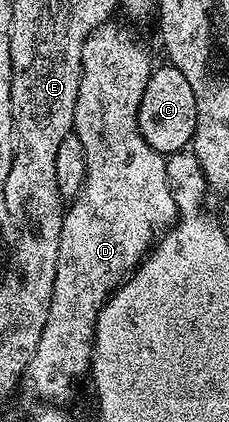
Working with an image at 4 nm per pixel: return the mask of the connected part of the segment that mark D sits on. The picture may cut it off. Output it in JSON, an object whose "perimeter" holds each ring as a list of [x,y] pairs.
{"perimeter":[[[108,20],[103,25],[97,27],[94,32],[85,40],[85,48],[81,52],[83,61],[83,71],[81,72],[81,84],[77,92],[77,104],[75,105],[75,124],[73,132],[81,140],[83,149],[83,159],[87,167],[83,177],[83,186],[79,189],[78,194],[70,199],[63,215],[61,224],[61,244],[57,248],[57,276],[53,280],[53,300],[49,308],[49,316],[45,320],[45,328],[41,332],[41,340],[37,340],[37,352],[33,352],[33,360],[29,360],[27,372],[25,375],[26,385],[31,385],[31,390],[36,394],[36,399],[44,403],[67,404],[75,394],[75,385],[84,377],[88,377],[91,368],[91,347],[95,344],[95,321],[101,312],[101,308],[107,303],[108,298],[134,274],[135,269],[139,267],[140,262],[151,252],[152,246],[156,241],[163,237],[177,221],[177,207],[175,205],[175,196],[172,191],[169,180],[167,179],[167,158],[158,154],[149,144],[145,142],[145,136],[141,136],[139,131],[139,121],[137,112],[141,104],[141,96],[145,92],[145,84],[149,82],[149,76],[153,69],[151,54],[131,35],[131,30],[127,26],[118,26],[115,20]]]}

